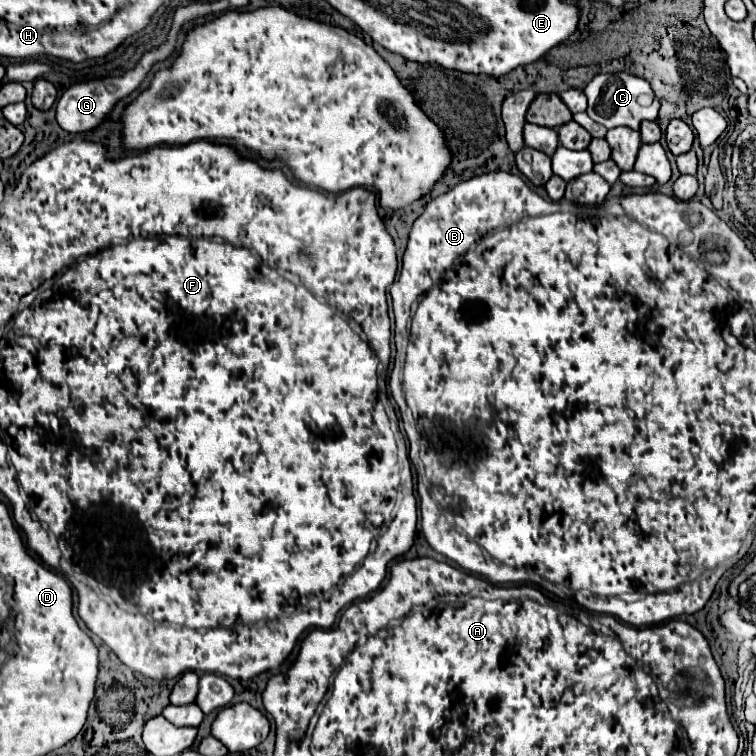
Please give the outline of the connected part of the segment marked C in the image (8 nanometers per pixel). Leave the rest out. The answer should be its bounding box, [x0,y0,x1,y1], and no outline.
[584,72,660,130]

